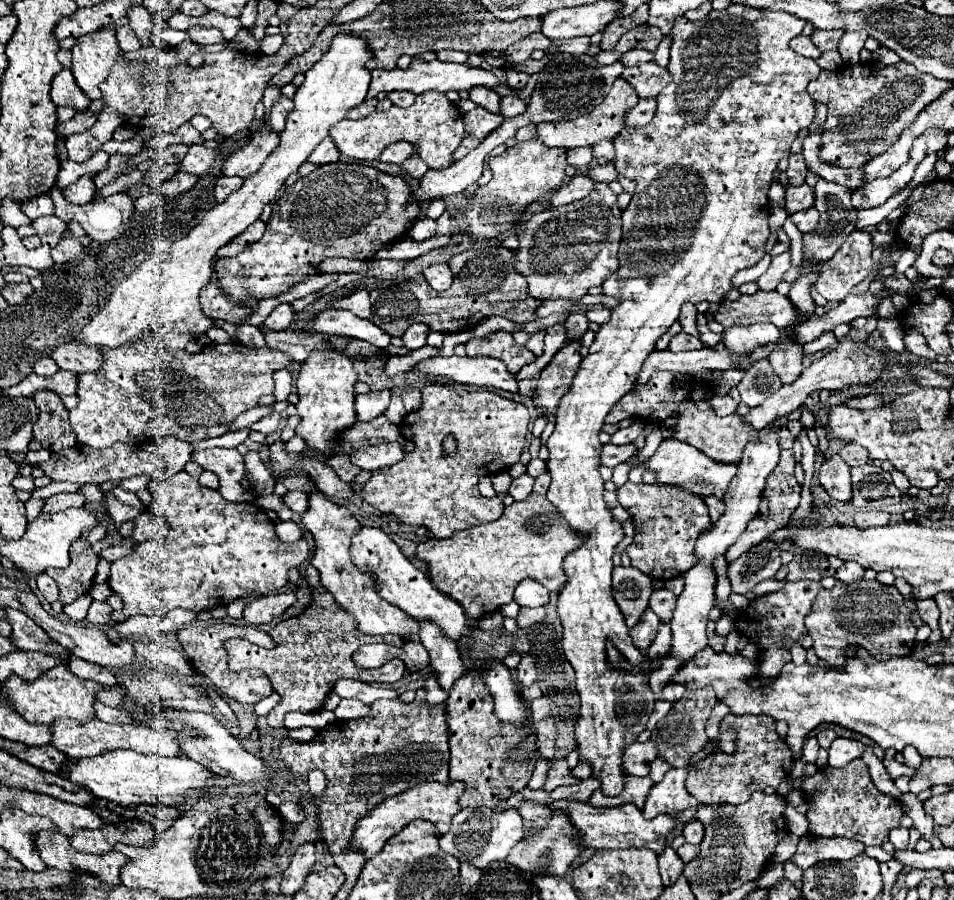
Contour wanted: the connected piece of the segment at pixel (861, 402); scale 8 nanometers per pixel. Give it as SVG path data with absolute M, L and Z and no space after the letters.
M868 394L862 398L852 398L850 402L846 402L846 406L850 408L858 408L858 410L870 410L870 408L880 408L884 402L880 398L880 394Z

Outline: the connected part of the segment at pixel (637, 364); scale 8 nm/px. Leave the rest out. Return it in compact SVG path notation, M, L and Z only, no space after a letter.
M730 4L726 10L712 10L704 24L702 20L676 20L672 28L672 56L668 64L672 82L656 98L658 110L654 120L642 128L626 128L626 132L620 132L614 138L614 166L618 174L636 182L636 192L628 208L622 212L624 236L620 246L620 266L602 284L604 294L618 298L620 304L610 310L610 320L596 332L596 338L588 348L588 356L582 360L568 392L562 396L554 416L556 430L546 444L550 450L548 472L552 478L548 500L576 532L586 534L582 548L564 558L564 572L568 580L558 596L558 616L564 626L564 654L576 670L576 690L582 698L574 730L580 762L590 764L592 776L600 780L602 794L606 796L618 796L622 792L624 750L638 740L640 732L646 730L648 714L654 710L654 702L618 702L608 700L608 696L592 698L594 688L636 688L648 680L648 674L632 676L632 672L612 668L606 656L606 642L610 640L632 666L640 666L644 662L642 652L632 644L624 616L612 596L612 554L616 544L624 538L624 530L604 502L604 480L598 472L598 452L602 450L598 434L602 432L604 418L612 406L634 388L638 368L642 368L646 356L654 350L656 340L678 320L682 304L698 304L702 300L722 302L722 296L732 288L732 276L744 268L756 266L764 258L766 242L770 238L770 212L766 208L768 188L772 184L774 170L778 160L790 154L790 146L798 132L810 126L814 120L816 102L810 98L806 88L810 80L820 74L820 68L814 60L798 56L788 46L788 42L802 32L804 24L806 22L794 14L764 12L742 4Z

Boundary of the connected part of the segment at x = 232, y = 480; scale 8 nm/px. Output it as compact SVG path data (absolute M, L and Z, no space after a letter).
M208 448L192 452L192 460L200 464L204 470L214 472L220 478L218 492L224 500L230 502L248 502L250 494L240 486L240 478L244 476L244 458L232 448Z

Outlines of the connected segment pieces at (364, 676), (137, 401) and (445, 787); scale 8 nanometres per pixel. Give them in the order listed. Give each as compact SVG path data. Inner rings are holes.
M308 566L306 568L306 578L308 584L314 588L314 602L310 608L290 620L278 622L274 630L270 632L276 648L264 650L264 648L254 648L248 640L242 638L230 638L226 642L226 650L230 656L230 668L232 670L242 670L242 668L258 668L268 674L272 682L273 691L282 696L280 704L266 716L268 726L280 728L284 714L298 710L298 712L318 712L324 706L326 696L334 688L334 682L338 678L356 678L368 684L392 684L402 678L402 668L390 668L390 664L384 664L376 670L362 670L354 664L352 654L360 644L372 642L372 638L358 634L358 624L354 624L354 616L346 616L342 608L334 604L334 598L330 592L324 592L322 584L316 580L316 568Z
M142 336L138 344L122 344L122 348L100 348L104 364L98 372L78 374L78 406L70 410L70 424L78 434L78 444L90 448L108 448L114 442L142 444L152 438L174 436L186 442L202 442L228 432L238 414L258 404L260 396L274 392L272 374L294 362L270 346L248 348L240 342L208 344L204 350L190 354L186 350L166 352L154 336Z
M426 782L414 788L408 788L406 792L392 796L390 800L384 800L382 804L374 806L364 818L358 820L358 824L354 826L354 836L348 844L348 850L352 852L362 852L366 856L366 860L374 858L378 852L382 852L386 840L390 840L394 834L398 834L410 820L428 820L436 826L436 834L444 836L450 830L450 820L452 816L458 812L458 804L456 800L462 796L462 782L458 784L440 784L440 782Z

